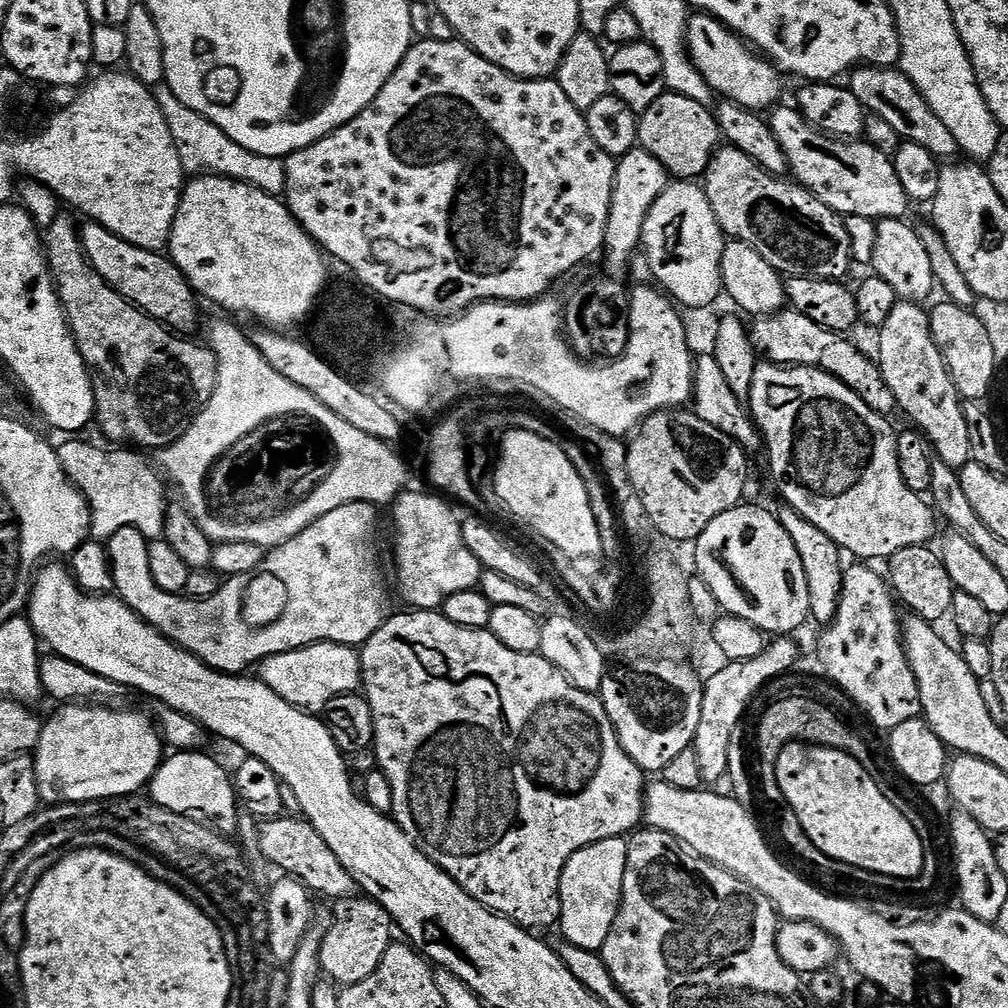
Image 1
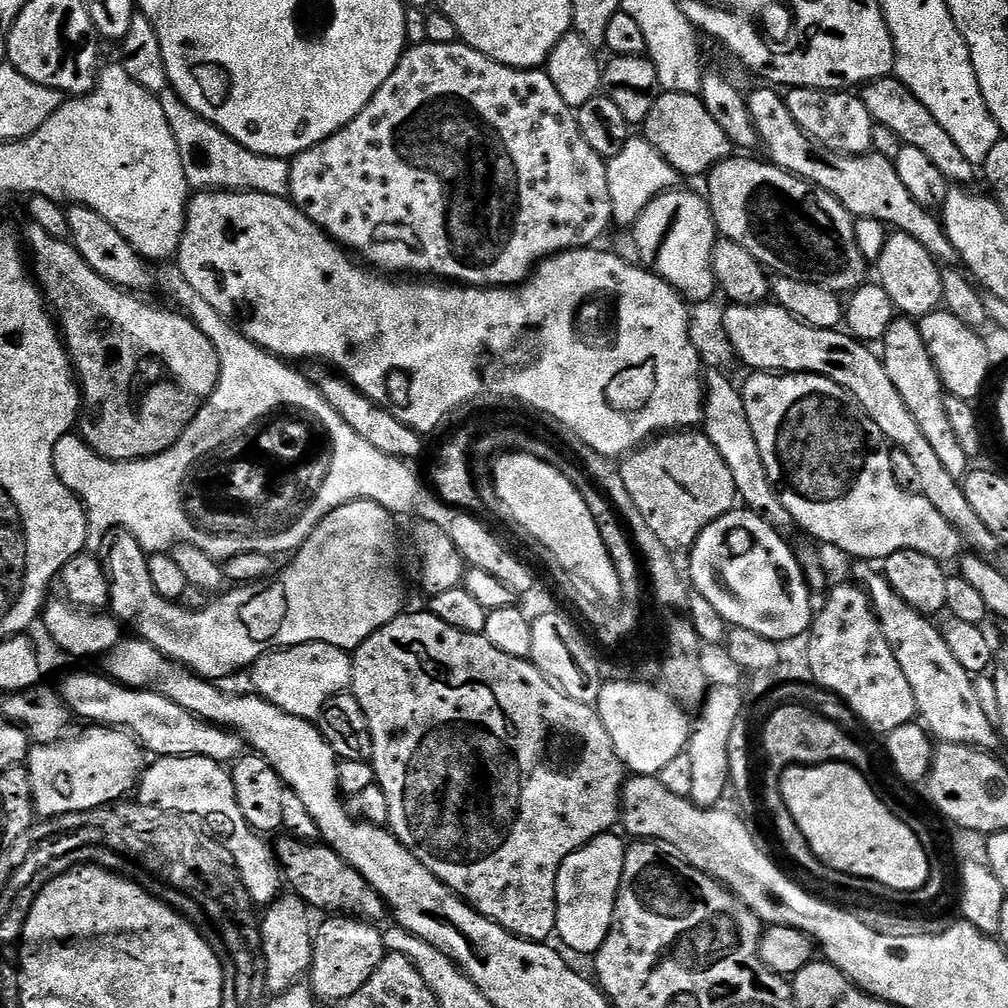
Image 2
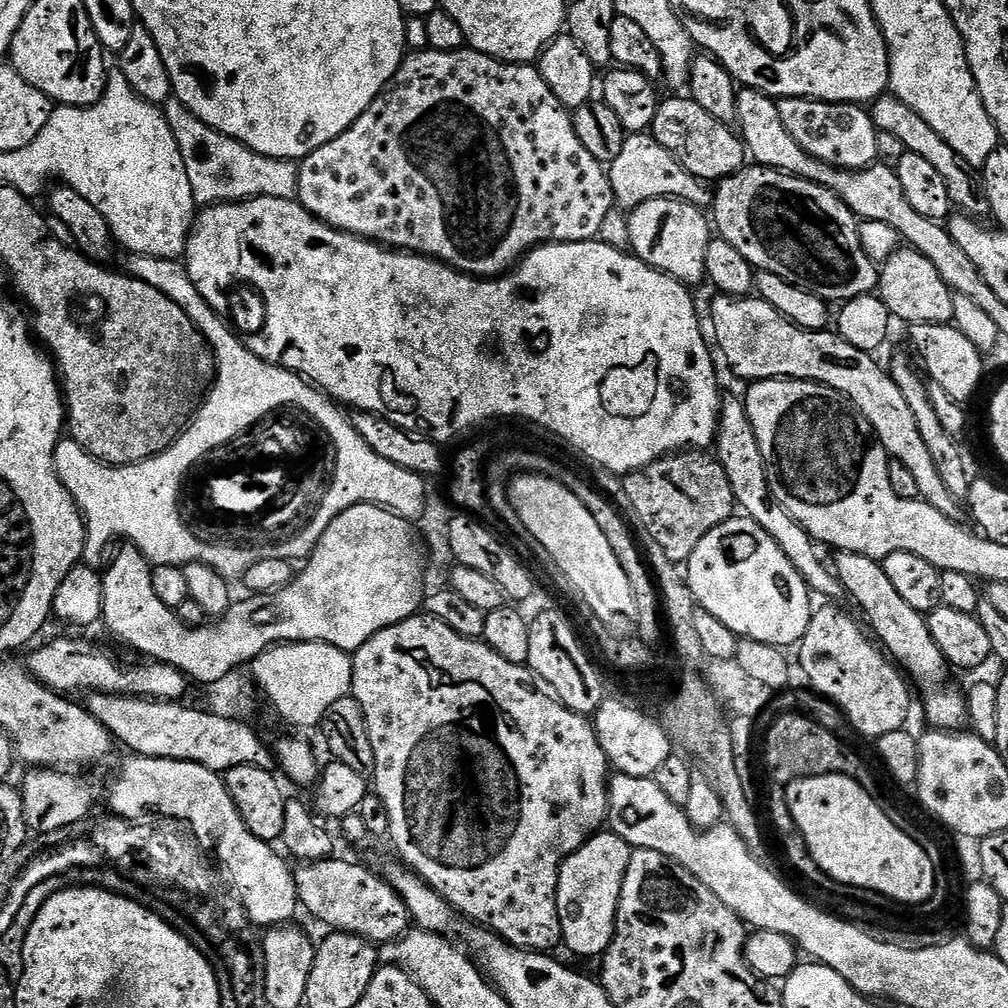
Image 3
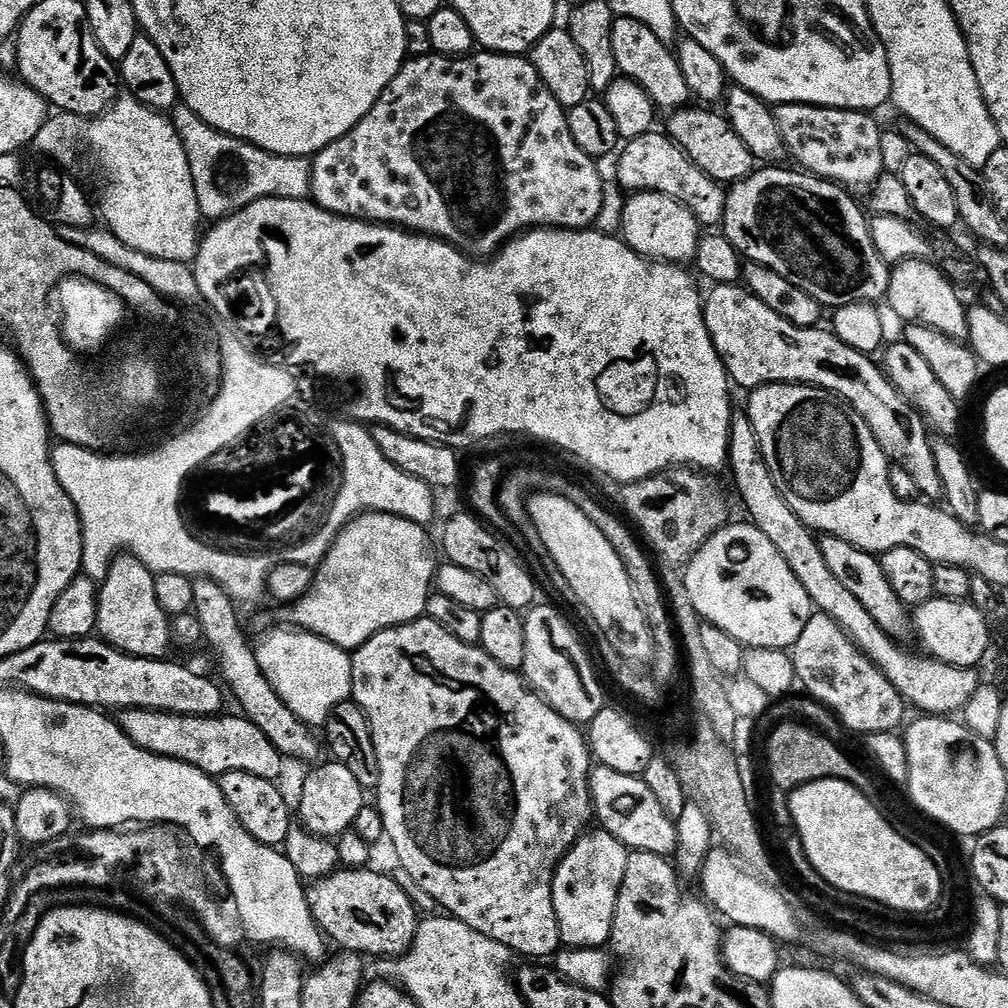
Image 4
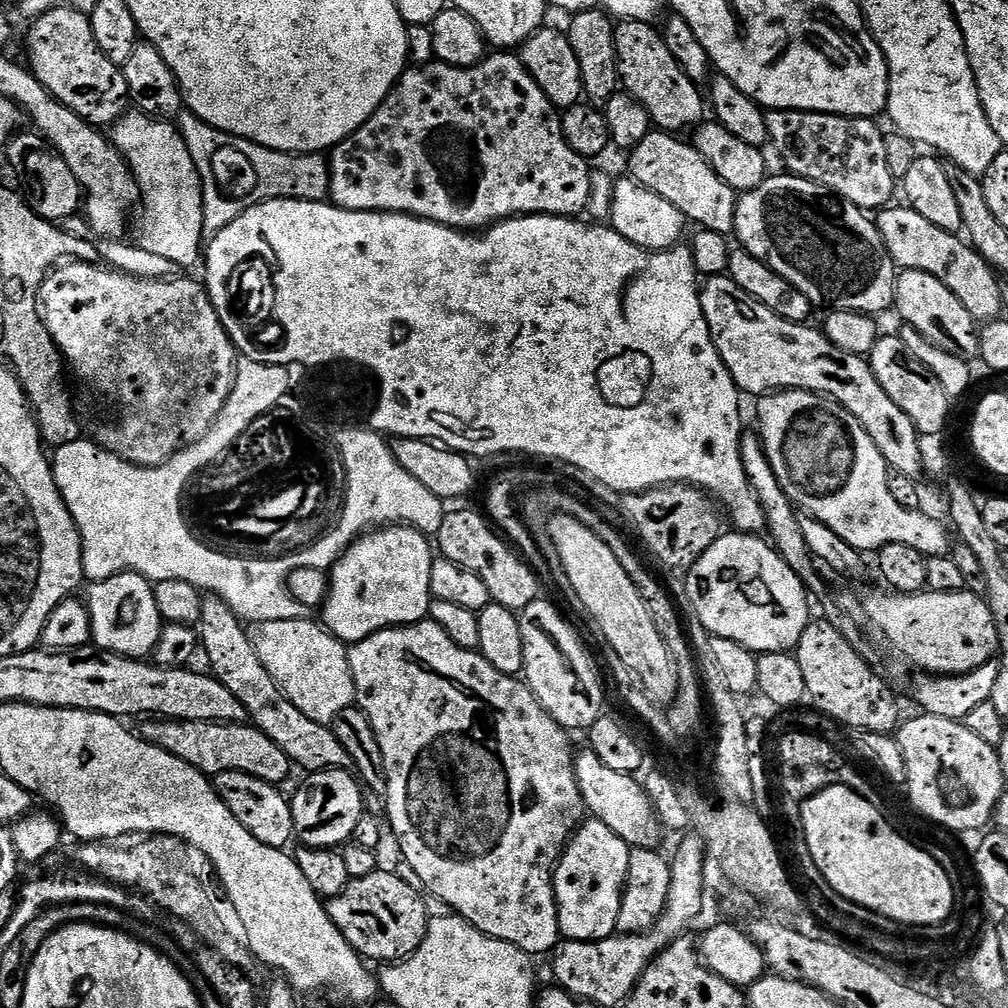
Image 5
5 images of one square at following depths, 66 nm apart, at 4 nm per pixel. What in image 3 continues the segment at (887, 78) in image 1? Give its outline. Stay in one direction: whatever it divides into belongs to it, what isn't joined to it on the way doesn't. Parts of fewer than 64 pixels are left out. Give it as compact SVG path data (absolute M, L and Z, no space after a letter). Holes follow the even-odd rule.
M885 94L873 100L870 113L879 131L895 134L901 140L905 152L919 154L920 157L926 158L926 162L936 167L938 174L942 174L946 182L946 190L950 190L953 209L959 210L963 215L977 218L989 215L990 202L984 193L981 173L974 166L970 166L970 162L966 162L966 158L962 158L962 154L958 154L958 150L954 150L954 146L950 146L950 142L946 142L942 134L937 134L934 126L930 126L926 118L922 118L922 114L916 114L910 106L906 106L906 102L902 102L891 94Z

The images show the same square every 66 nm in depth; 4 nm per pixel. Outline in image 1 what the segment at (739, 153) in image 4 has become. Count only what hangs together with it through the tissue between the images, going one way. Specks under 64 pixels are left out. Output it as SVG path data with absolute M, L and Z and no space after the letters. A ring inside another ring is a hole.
M665 90L661 96L654 98L650 110L639 113L638 116L638 134L636 135L639 147L646 149L662 166L668 171L669 177L675 178L680 182L692 182L697 178L703 177L708 170L708 164L712 160L717 148L722 144L722 133L716 113L712 108L701 106L700 103L694 102L694 98L686 98L677 92Z

